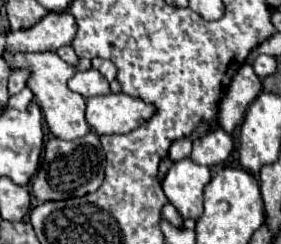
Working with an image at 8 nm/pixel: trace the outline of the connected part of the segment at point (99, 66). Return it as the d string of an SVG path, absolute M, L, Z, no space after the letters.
M94 58L92 60L92 68L96 68L98 72L102 72L106 76L108 82L112 82L116 78L116 66L110 62L110 60L104 60L104 58Z

